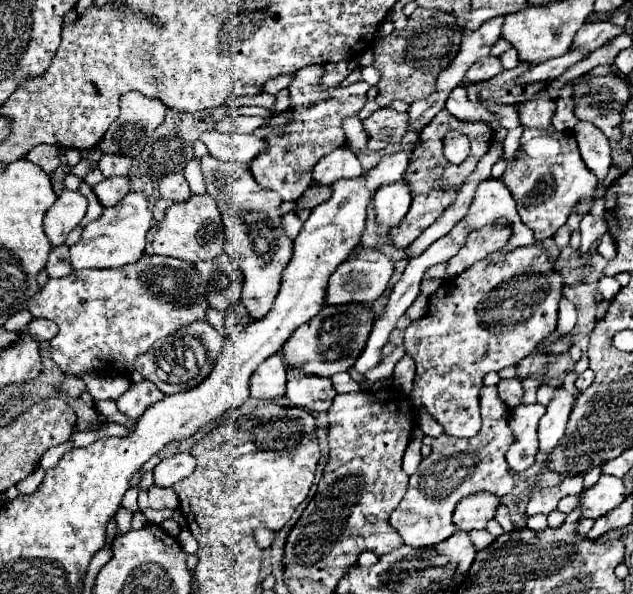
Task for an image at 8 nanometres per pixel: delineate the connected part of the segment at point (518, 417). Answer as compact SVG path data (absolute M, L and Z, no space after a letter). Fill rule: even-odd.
M520 404L510 412L510 428L514 432L514 444L506 454L510 470L522 472L530 468L538 454L538 420L544 416L546 408L540 404Z

